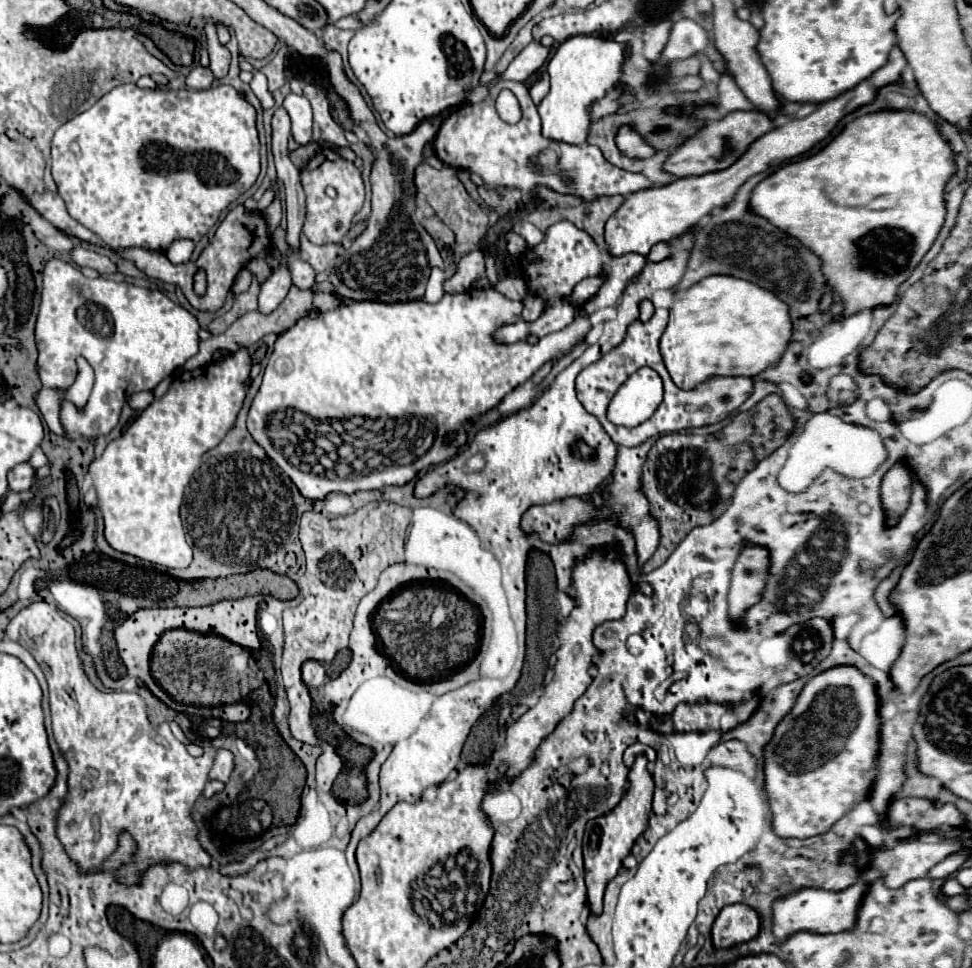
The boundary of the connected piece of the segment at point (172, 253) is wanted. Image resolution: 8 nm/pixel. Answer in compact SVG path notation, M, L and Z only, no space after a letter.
M175 239L175 241L169 245L169 249L165 251L165 255L167 255L167 259L169 259L171 263L179 265L179 263L187 263L187 261L191 259L193 249L195 249L195 243L193 243L191 239Z

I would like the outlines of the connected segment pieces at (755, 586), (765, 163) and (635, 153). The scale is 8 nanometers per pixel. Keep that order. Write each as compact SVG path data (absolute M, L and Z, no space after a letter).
M745 545L731 573L731 625L743 625L743 613L747 613L747 609L755 605L759 597L763 597L763 589L767 587L767 569L771 569L769 549L763 545Z
M895 45L889 53L887 65L883 65L883 69L877 69L875 75L871 75L873 89L867 83L859 83L855 89L849 89L847 93L823 103L815 113L807 115L805 119L791 119L785 125L777 125L775 129L771 129L771 133L759 137L759 141L755 141L755 145L751 145L751 149L747 149L747 153L743 153L743 157L739 157L739 161L735 161L731 169L721 169L719 173L705 173L703 177L681 177L663 187L649 187L631 193L607 221L605 229L607 253L611 253L611 257L623 257L627 253L639 253L647 257L653 245L671 243L679 239L689 229L693 229L701 221L701 217L709 215L713 209L727 205L735 197L737 189L751 175L767 171L773 165L783 165L785 161L807 153L813 145L817 145L831 133L831 129L843 115L855 111L865 103L871 103L875 99L875 91L881 85L901 83L901 73L905 67L907 59L903 57L903 53L899 53L899 45Z
M621 125L615 135L615 143L619 151L631 159L647 159L657 153L657 149L649 145L633 125Z

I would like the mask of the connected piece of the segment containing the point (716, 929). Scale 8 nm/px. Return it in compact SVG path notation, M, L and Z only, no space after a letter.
M745 903L725 905L711 925L711 941L715 949L735 947L759 935L761 917Z

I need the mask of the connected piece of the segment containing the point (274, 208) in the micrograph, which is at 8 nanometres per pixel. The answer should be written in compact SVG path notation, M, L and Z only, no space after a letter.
M279 183L273 185L273 191L275 191L275 199L271 201L271 205L263 211L263 219L267 223L267 233L271 235L277 227L277 223L281 221L281 201L279 201Z

